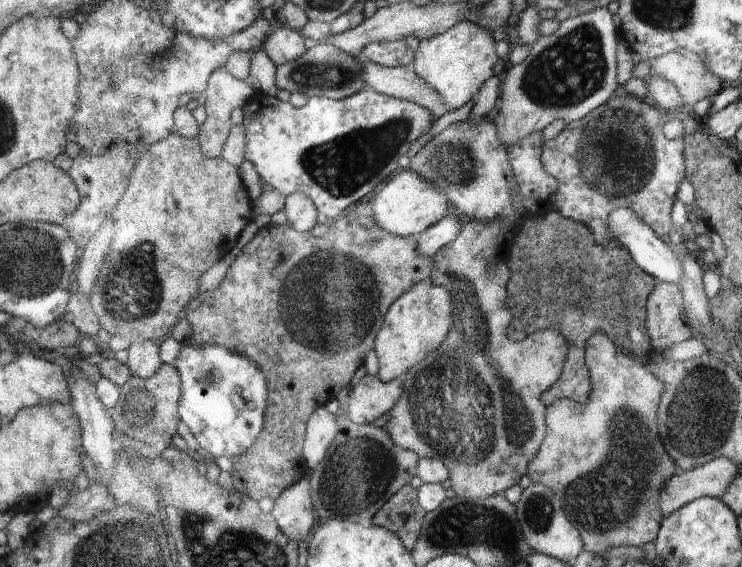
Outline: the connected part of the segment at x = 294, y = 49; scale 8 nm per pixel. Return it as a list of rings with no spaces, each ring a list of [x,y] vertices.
[[[276,21],[262,48],[276,67],[306,52],[302,36],[294,28],[279,21]]]

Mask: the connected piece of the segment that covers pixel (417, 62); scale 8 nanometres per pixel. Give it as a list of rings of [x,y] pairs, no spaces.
[[[460,21],[446,32],[420,40],[412,67],[420,80],[445,100],[449,110],[472,102],[482,85],[496,75],[496,72],[500,72],[492,32],[470,21]]]

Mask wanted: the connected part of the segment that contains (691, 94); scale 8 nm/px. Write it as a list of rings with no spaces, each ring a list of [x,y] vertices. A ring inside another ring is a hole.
[[[674,51],[663,54],[655,59],[648,59],[633,66],[633,76],[641,78],[646,82],[648,77],[662,77],[671,82],[680,93],[683,100],[683,108],[689,111],[693,110],[693,106],[698,106],[698,102],[702,102],[702,98],[714,99],[722,90],[722,80],[709,67],[705,65],[700,58],[684,56]]]

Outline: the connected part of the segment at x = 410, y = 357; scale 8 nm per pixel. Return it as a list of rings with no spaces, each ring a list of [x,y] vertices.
[[[431,279],[419,282],[398,297],[386,314],[385,325],[377,334],[377,344],[374,345],[379,360],[377,376],[385,383],[401,379],[413,366],[433,353],[442,344],[444,334],[452,324],[452,306],[453,299],[446,287],[433,283]]]

